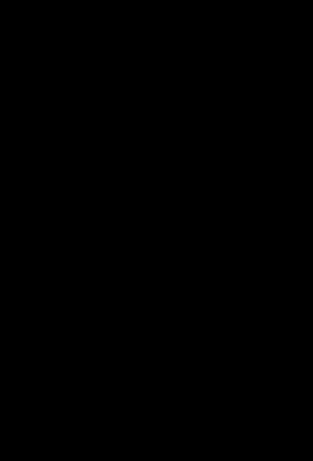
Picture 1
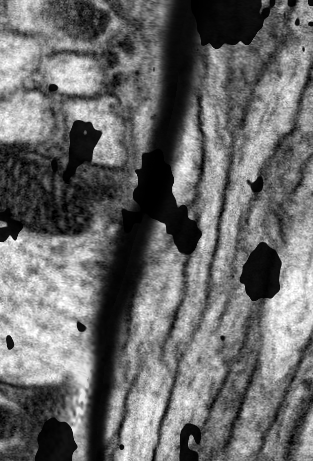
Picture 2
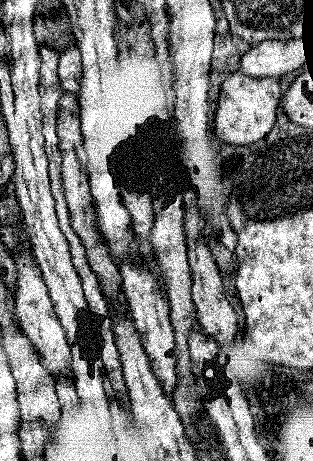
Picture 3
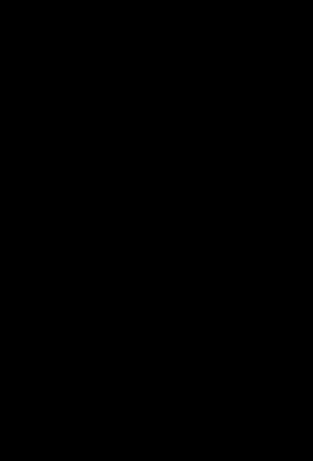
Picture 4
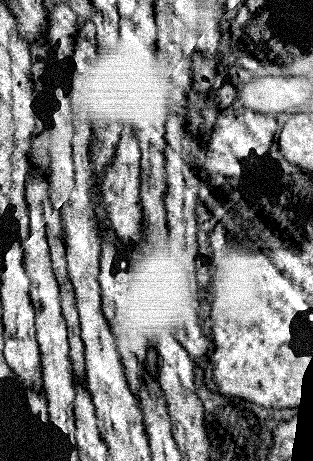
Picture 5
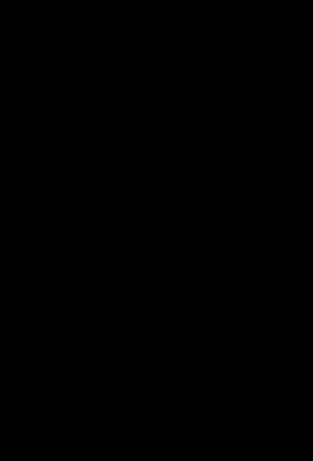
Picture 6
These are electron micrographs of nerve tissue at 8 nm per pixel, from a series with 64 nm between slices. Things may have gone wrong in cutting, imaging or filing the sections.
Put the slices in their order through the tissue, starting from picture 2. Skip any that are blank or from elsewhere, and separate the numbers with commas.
2, 5, 3

